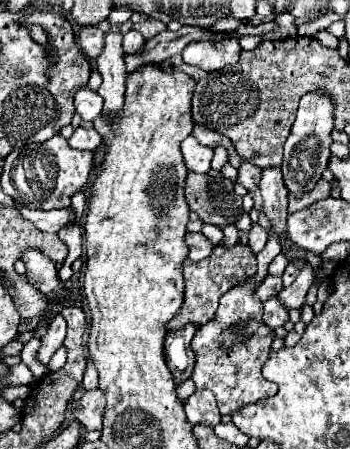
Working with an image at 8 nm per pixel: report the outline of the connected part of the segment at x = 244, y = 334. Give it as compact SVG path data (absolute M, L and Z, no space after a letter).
M251 281L227 291L219 301L215 317L197 327L191 341L191 349L195 353L195 369L191 379L197 389L213 391L221 415L231 415L239 409L239 405L255 403L277 393L277 385L261 375L261 367L271 353L275 333L261 321L263 303L255 295L257 287L259 283Z

